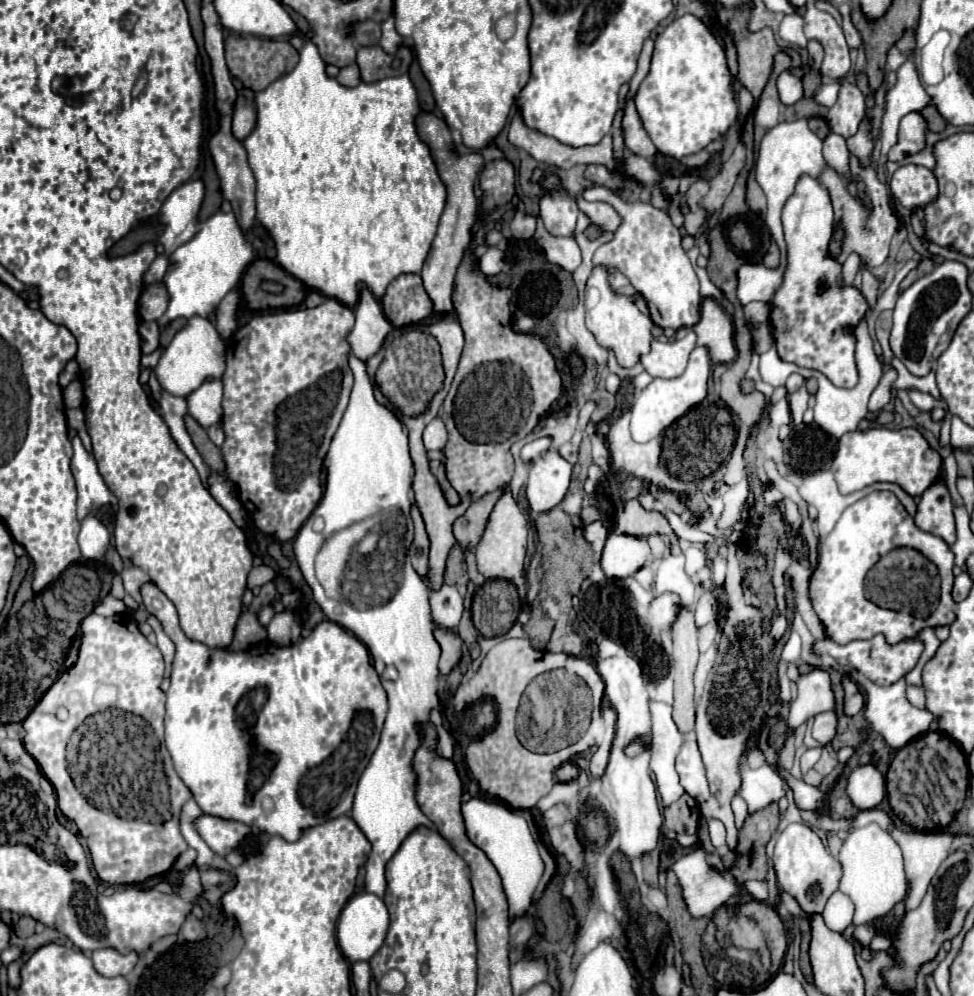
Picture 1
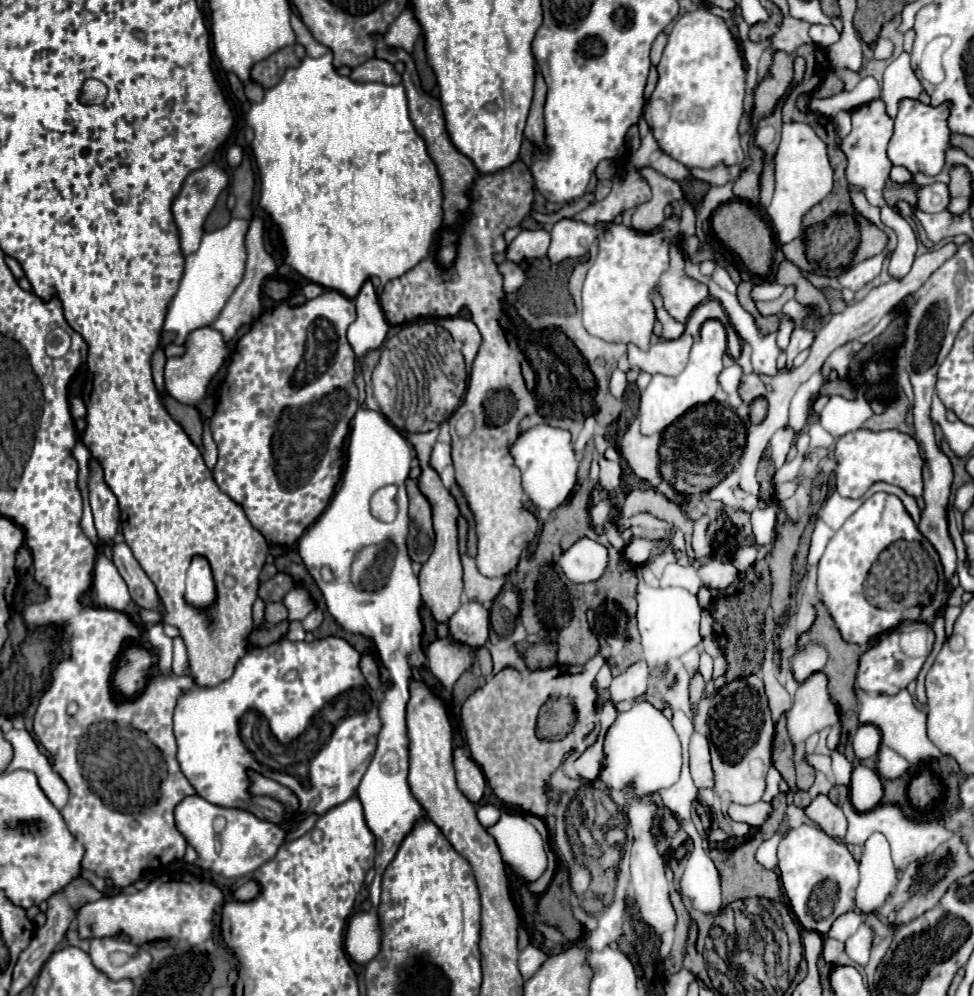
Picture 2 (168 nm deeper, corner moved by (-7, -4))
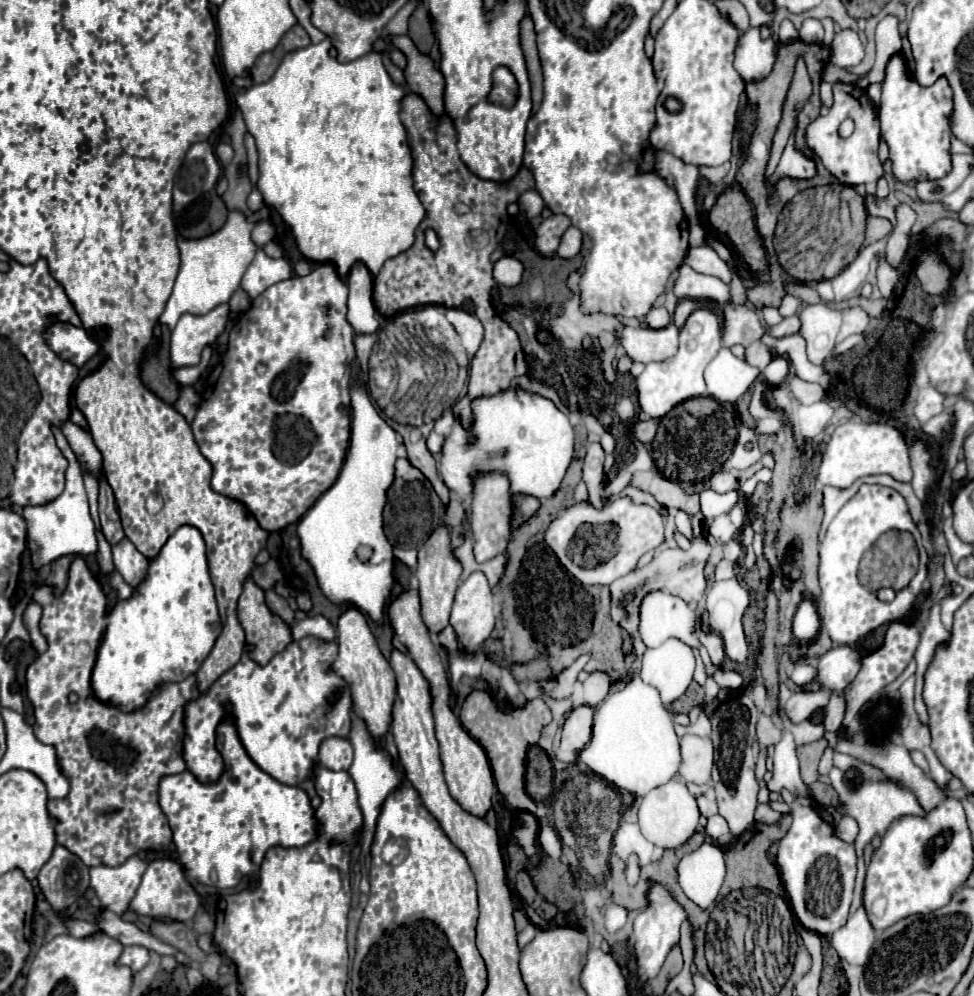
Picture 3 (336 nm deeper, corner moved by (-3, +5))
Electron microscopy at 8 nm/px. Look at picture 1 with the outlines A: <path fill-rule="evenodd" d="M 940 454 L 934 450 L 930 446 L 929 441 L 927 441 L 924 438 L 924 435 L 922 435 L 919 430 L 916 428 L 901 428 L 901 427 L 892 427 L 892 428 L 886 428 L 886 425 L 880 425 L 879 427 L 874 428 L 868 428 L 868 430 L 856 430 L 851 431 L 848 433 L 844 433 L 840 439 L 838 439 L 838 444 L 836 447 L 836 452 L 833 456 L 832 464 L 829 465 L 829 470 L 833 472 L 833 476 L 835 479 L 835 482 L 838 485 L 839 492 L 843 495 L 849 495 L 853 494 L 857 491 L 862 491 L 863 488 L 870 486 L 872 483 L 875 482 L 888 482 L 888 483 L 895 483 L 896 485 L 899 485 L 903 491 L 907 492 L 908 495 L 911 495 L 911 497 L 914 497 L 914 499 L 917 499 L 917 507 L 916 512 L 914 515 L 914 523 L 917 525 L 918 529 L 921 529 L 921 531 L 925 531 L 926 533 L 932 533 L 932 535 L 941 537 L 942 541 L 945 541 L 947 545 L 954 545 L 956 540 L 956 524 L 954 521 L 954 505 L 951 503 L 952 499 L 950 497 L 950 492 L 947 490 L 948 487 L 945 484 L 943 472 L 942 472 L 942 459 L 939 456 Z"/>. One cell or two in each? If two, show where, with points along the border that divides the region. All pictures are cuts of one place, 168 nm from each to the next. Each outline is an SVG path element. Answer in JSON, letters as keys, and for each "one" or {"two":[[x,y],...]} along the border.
{"A":{"two":[[941,471],[929,485],[918,499]]}}

